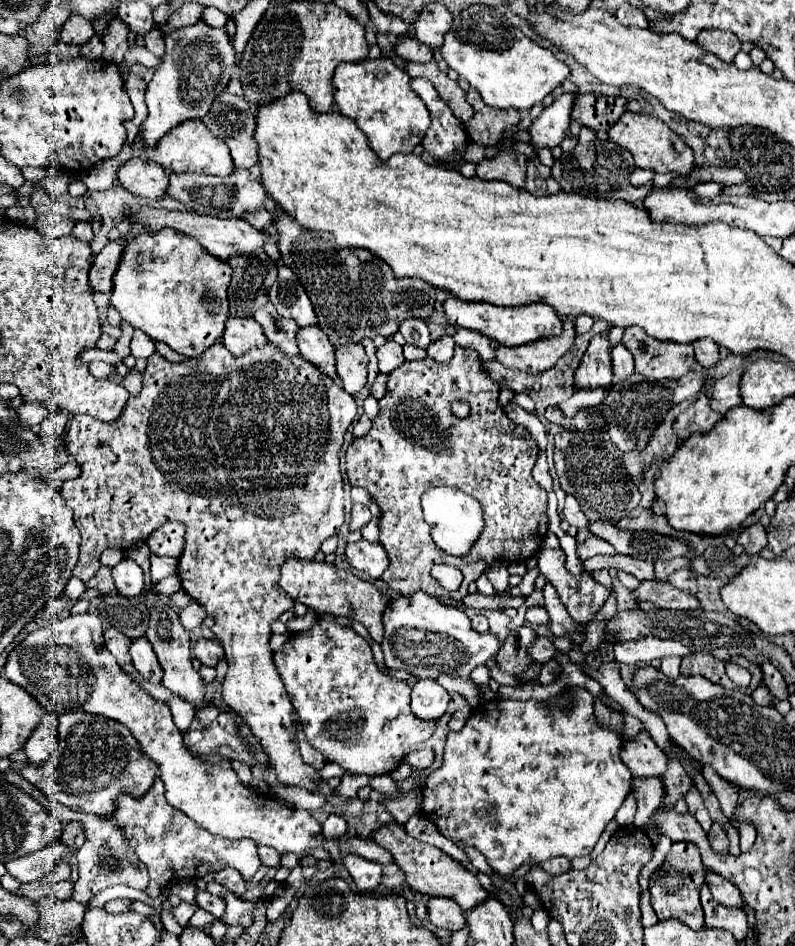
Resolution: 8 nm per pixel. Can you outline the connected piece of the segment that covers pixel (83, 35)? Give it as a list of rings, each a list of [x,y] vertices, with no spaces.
[[[73,15],[69,17],[59,33],[59,39],[63,43],[73,43],[73,45],[85,45],[91,37],[95,35],[95,29],[91,23],[87,23],[83,17]]]

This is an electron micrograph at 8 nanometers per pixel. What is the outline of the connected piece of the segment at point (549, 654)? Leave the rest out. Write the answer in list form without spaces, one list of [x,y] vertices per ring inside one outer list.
[[[537,637],[535,641],[533,641],[533,645],[531,647],[527,647],[527,653],[529,653],[529,657],[537,663],[547,663],[549,659],[553,659],[553,643],[547,639],[547,637]]]

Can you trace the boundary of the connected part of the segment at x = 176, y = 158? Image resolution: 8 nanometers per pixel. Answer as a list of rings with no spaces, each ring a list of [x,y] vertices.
[[[185,121],[183,125],[171,129],[171,133],[167,133],[167,137],[159,139],[159,145],[153,151],[145,149],[145,147],[141,149],[139,143],[133,149],[141,157],[157,161],[169,173],[205,173],[205,175],[227,177],[235,171],[227,145],[221,139],[213,137],[211,131],[207,131],[207,127],[201,121]]]

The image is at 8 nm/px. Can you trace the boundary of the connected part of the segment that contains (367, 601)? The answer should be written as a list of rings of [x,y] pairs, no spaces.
[[[289,559],[281,567],[281,587],[299,603],[307,605],[309,609],[317,613],[331,613],[339,617],[349,617],[359,623],[369,631],[371,639],[381,643],[383,639],[383,611],[387,603],[383,601],[379,589],[355,577],[351,571],[337,569],[335,565],[329,563],[317,563],[317,561],[303,561],[303,559]]]

